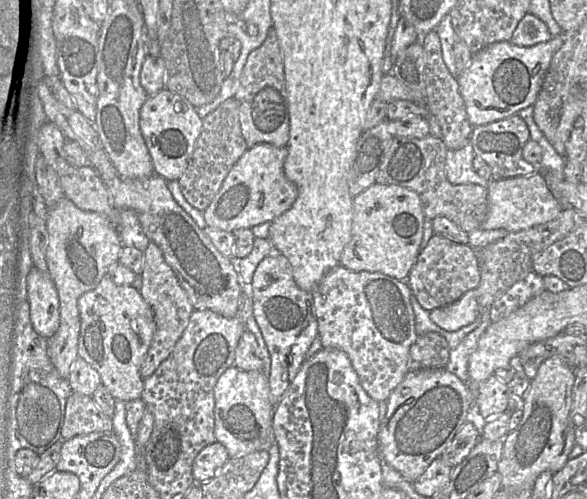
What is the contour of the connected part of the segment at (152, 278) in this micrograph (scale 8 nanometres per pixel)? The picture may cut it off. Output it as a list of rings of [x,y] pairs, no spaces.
[[[152,241],[144,251],[144,267],[141,276],[142,284],[139,291],[145,302],[151,307],[156,324],[152,343],[140,367],[140,375],[145,379],[151,376],[171,354],[195,309],[190,303],[187,293],[179,284],[174,271],[166,263],[162,251]]]

